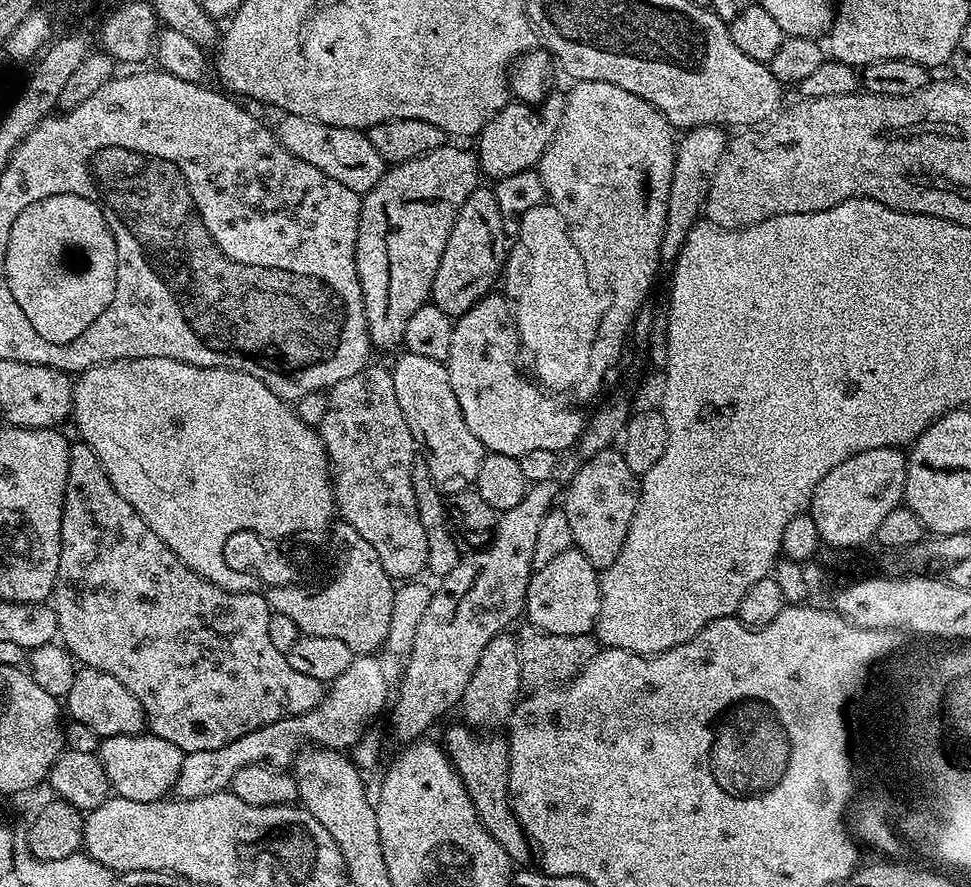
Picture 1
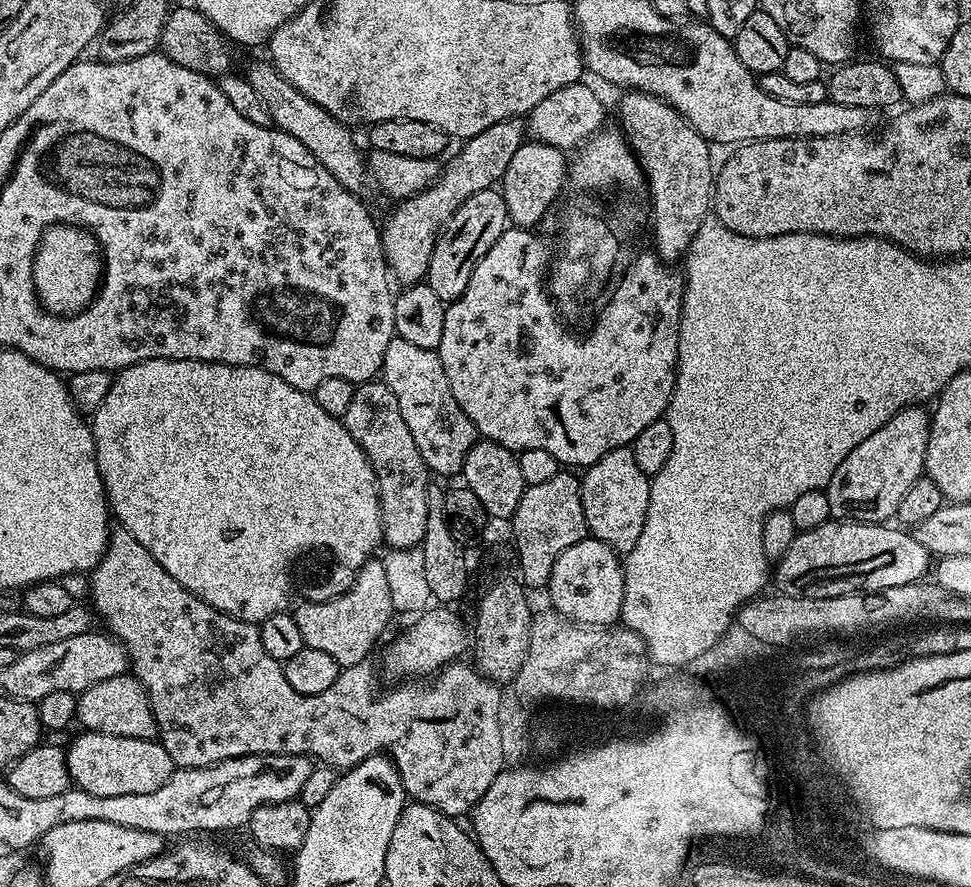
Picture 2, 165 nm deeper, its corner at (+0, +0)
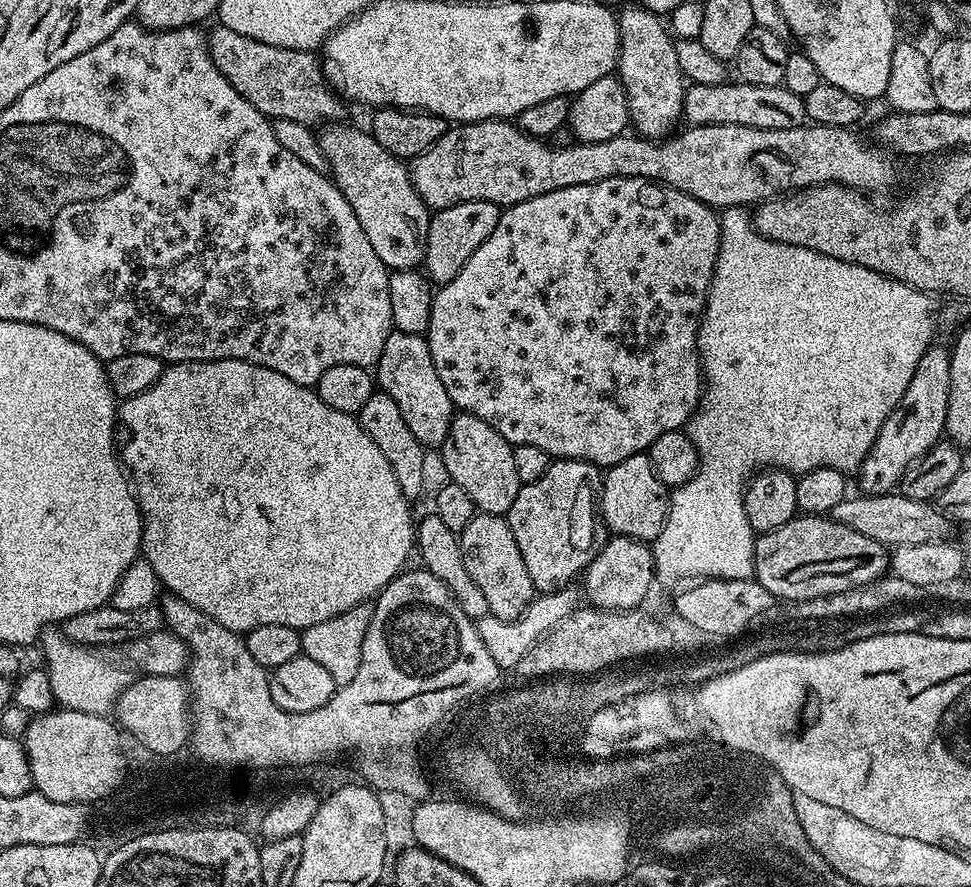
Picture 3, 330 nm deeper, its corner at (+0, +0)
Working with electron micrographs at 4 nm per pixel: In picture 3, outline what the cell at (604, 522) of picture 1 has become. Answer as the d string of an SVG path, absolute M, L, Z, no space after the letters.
M646 454L631 456L603 473L598 488L598 516L612 536L651 542L658 538L658 534L662 534L669 495L669 489L654 474L650 458Z

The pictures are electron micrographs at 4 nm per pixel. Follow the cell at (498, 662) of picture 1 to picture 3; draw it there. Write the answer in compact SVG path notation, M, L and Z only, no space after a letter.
M480 512L458 535L462 562L486 597L489 613L503 620L522 615L534 598L534 589L530 574L526 574L526 562L522 562L522 550L518 550L518 542L514 542L514 530L510 530L507 519Z

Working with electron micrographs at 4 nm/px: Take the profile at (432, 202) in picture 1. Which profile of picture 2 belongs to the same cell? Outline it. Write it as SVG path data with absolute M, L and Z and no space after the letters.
M513 118L511 120L503 120L494 126L490 126L490 130L482 130L482 134L474 134L472 139L463 141L461 152L456 152L452 157L447 157L448 165L445 163L440 169L440 175L436 181L426 190L422 190L418 194L414 194L399 201L395 205L396 208L388 217L385 218L384 224L380 228L380 241L384 247L384 258L388 261L388 270L393 281L401 280L401 285L421 283L427 277L428 267L430 266L430 254L434 250L434 242L436 235L443 228L445 222L452 217L454 210L458 210L458 206L462 206L462 202L466 202L466 198L470 198L470 194L478 194L478 190L486 190L487 188L496 188L501 178L506 174L506 166L510 162L510 157L518 151L518 146L525 143L526 140L526 124L523 119Z

